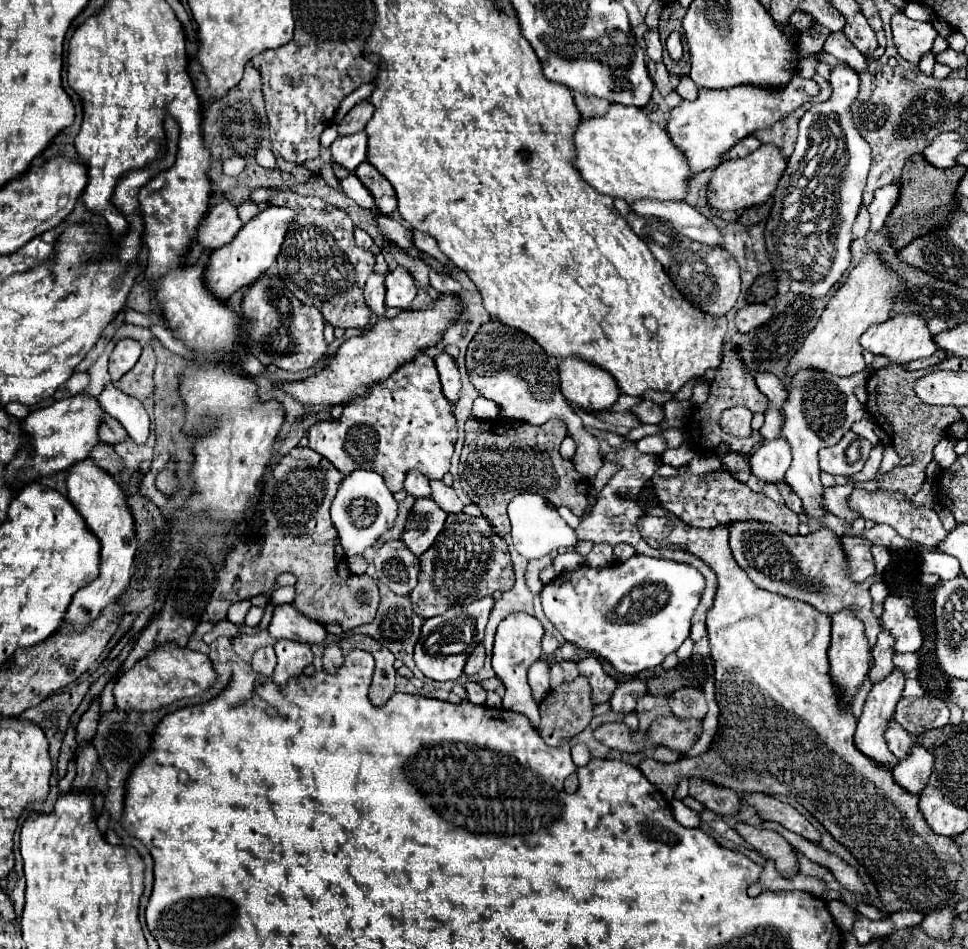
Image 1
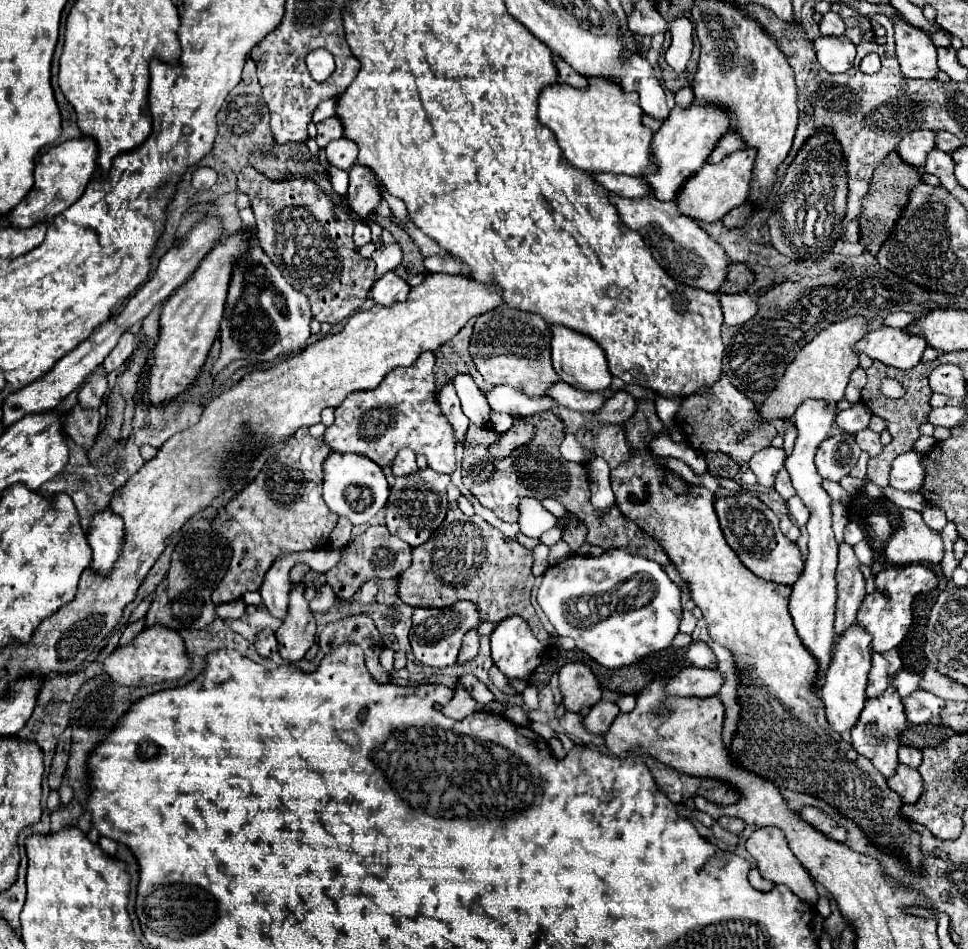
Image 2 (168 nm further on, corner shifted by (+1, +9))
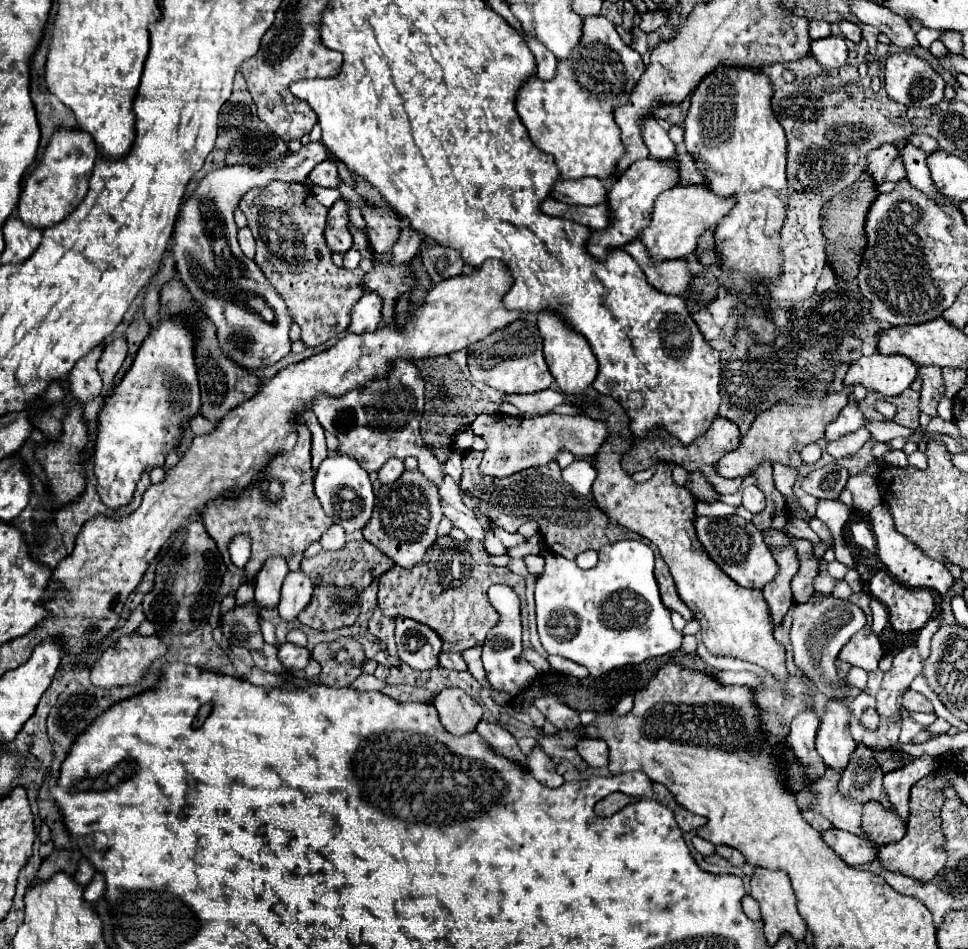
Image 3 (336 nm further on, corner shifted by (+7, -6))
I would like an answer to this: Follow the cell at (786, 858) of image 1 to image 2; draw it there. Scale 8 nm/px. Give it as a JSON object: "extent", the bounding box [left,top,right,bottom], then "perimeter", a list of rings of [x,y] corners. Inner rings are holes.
{"extent":[746,827,818,905],"perimeter":[[[764,827],[764,829],[756,829],[750,839],[746,841],[746,849],[748,853],[756,859],[756,867],[760,871],[760,875],[772,883],[784,883],[792,889],[792,893],[796,897],[800,897],[802,901],[806,901],[808,905],[816,905],[818,901],[818,893],[816,893],[816,887],[810,879],[810,875],[806,873],[806,869],[800,865],[800,861],[796,859],[796,855],[790,851],[786,839],[784,839],[784,833],[778,831],[776,827]]]}

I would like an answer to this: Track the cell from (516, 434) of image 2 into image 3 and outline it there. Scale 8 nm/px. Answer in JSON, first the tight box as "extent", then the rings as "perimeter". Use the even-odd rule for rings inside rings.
{"extent":[472,414,608,476],"perimeter":[[[480,414],[472,422],[472,430],[476,436],[486,438],[484,458],[478,466],[484,476],[512,476],[530,466],[548,464],[556,460],[558,450],[564,446],[574,456],[592,456],[600,450],[608,436],[608,426],[602,420],[594,420],[590,416],[562,416],[562,414],[546,414],[534,418],[512,418],[504,414]]]}

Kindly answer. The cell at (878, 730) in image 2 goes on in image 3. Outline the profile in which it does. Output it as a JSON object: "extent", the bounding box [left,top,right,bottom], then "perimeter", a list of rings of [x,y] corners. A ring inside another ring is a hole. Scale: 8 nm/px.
{"extent":[840,744,890,806],"perimeter":[[[858,744],[842,774],[840,792],[856,798],[858,802],[878,800],[882,806],[890,806],[882,780],[884,772],[874,758],[874,750],[866,744]]]}

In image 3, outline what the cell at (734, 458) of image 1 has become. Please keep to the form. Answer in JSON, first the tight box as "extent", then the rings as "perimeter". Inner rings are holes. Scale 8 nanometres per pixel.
{"extent":[686,472,720,502],"perimeter":[[[692,472],[688,476],[688,484],[686,488],[700,500],[704,502],[716,502],[720,498],[720,494],[714,490],[714,486],[706,480],[706,476],[702,472]]]}

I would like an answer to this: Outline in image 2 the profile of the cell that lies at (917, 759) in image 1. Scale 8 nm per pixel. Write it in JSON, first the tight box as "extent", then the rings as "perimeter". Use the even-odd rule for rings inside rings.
{"extent":[888,765,922,803],"perimeter":[[[898,765],[896,775],[888,779],[888,787],[902,797],[902,803],[914,803],[922,793],[922,777],[918,771]]]}

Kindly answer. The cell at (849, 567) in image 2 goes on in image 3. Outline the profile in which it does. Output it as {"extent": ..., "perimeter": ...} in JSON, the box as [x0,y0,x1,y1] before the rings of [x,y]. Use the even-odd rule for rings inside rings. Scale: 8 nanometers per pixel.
{"extent":[792,594,866,700],"perimeter":[[[820,594],[812,596],[806,604],[798,604],[794,608],[794,622],[792,622],[792,648],[794,648],[794,662],[798,668],[808,668],[808,676],[812,676],[816,688],[828,696],[828,698],[842,698],[850,700],[858,696],[856,688],[848,688],[840,678],[834,668],[834,660],[842,646],[850,640],[852,634],[862,630],[866,626],[866,614],[862,608],[856,604],[830,596],[830,594]]]}

